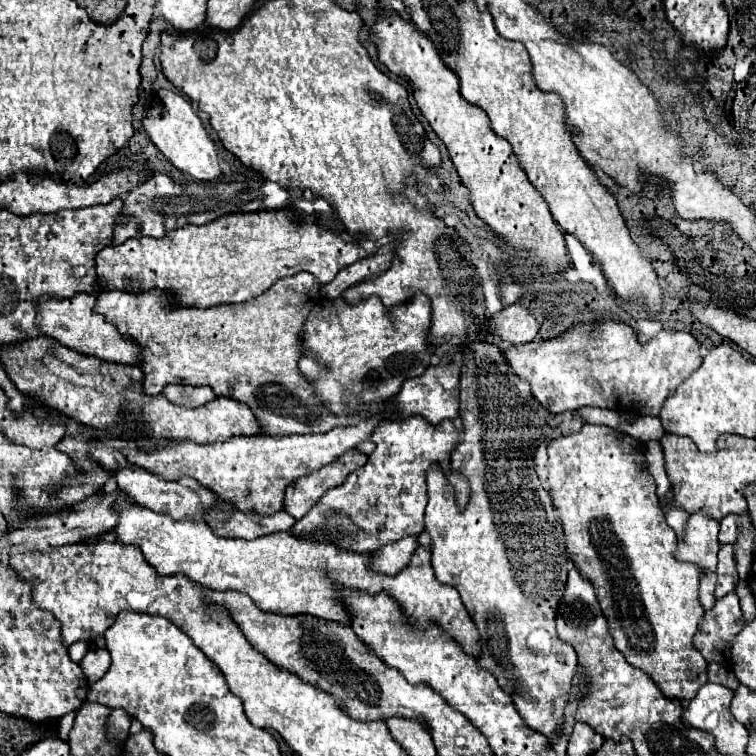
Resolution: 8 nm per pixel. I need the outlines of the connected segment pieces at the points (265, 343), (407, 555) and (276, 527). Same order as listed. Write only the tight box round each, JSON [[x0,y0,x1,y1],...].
[[96,272,368,436],[368,536,418,576],[204,496,296,540]]

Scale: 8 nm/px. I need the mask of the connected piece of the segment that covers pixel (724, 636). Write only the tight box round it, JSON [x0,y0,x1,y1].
[694,592,744,666]

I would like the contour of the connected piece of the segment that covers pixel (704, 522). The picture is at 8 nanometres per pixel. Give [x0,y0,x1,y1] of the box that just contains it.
[676,510,720,572]

